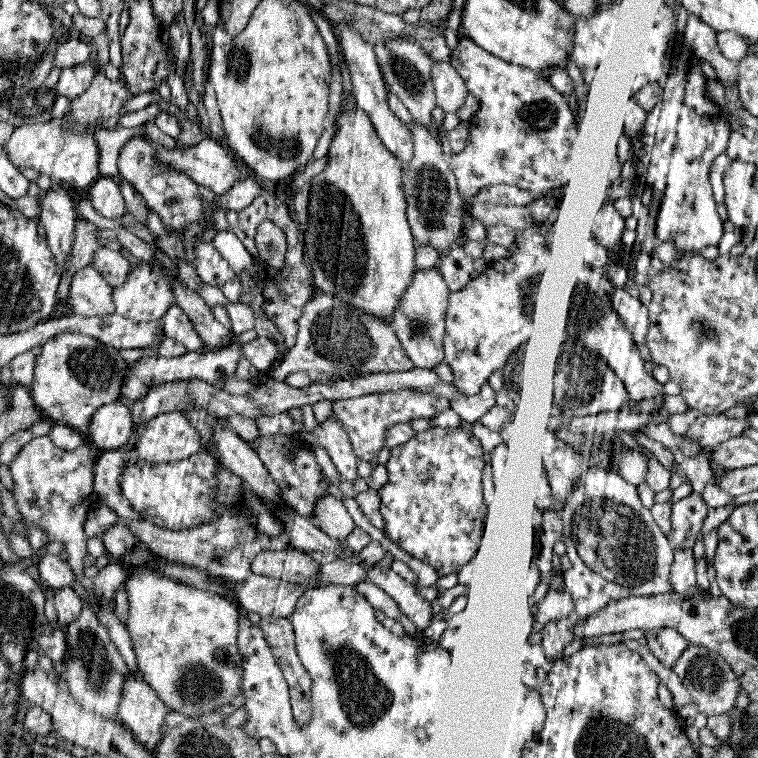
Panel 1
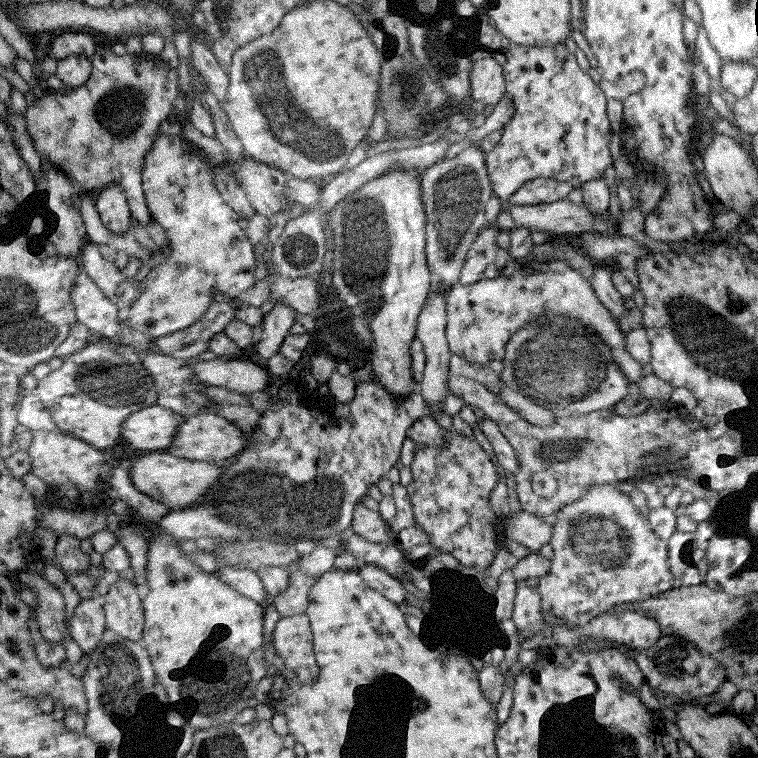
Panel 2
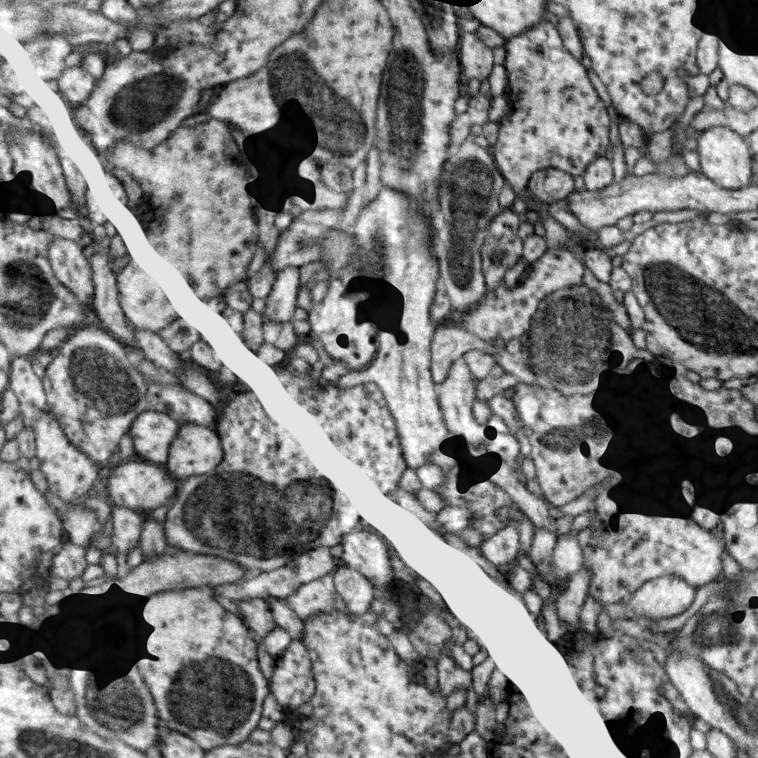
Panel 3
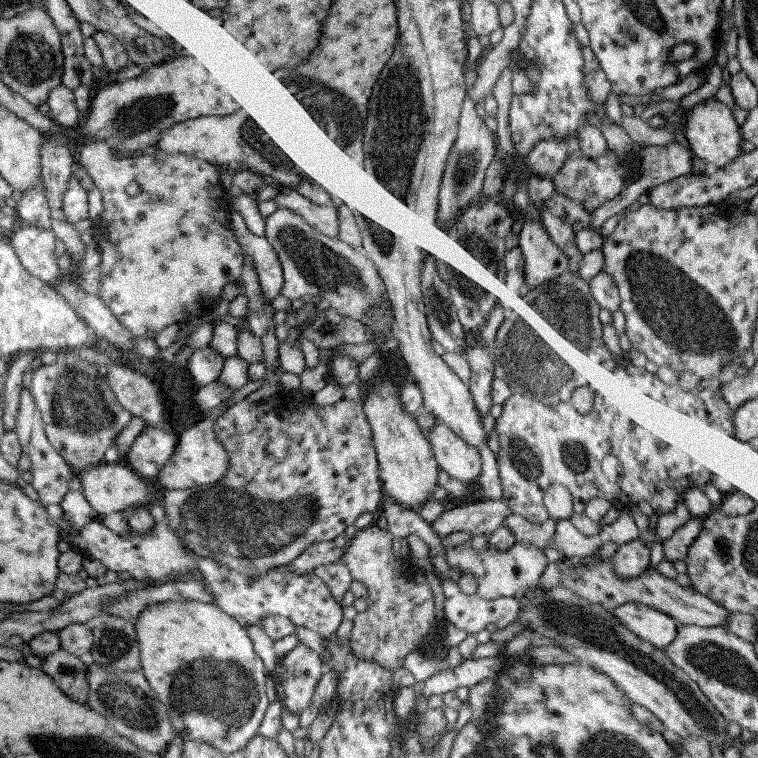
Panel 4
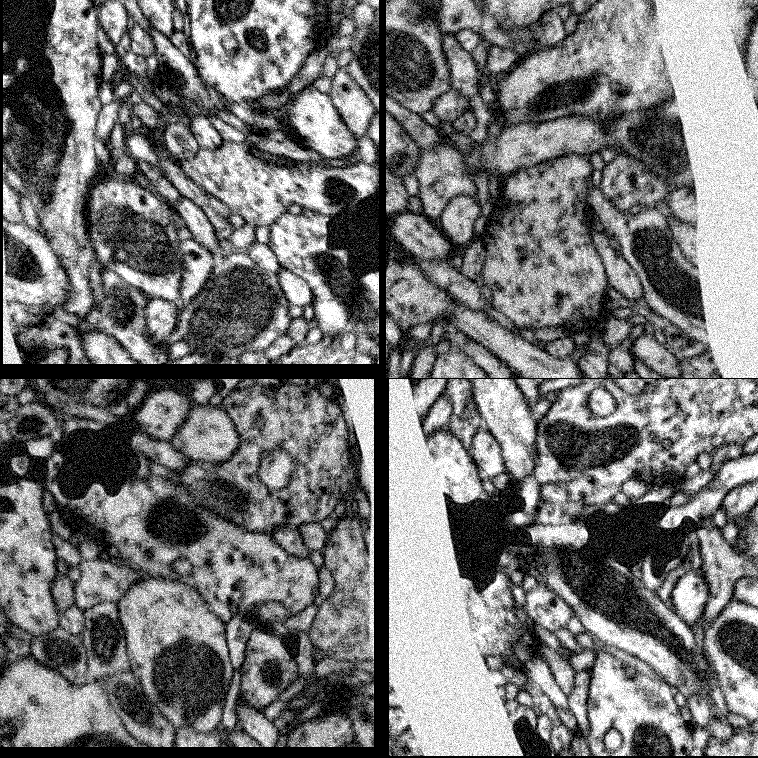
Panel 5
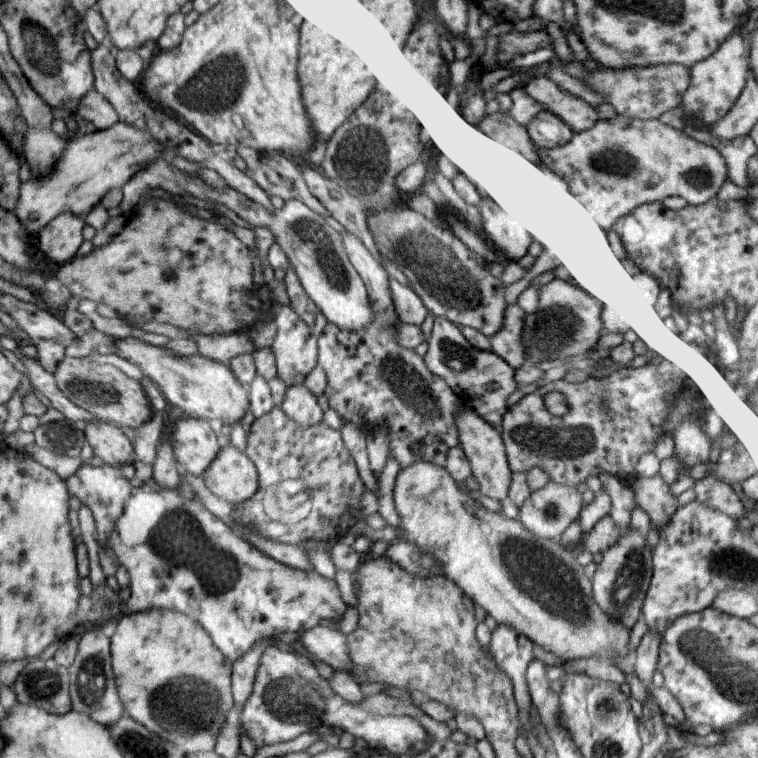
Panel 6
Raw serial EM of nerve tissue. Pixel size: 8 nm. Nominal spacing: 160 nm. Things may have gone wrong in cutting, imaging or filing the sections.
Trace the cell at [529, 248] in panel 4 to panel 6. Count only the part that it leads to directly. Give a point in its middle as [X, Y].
[503, 226]

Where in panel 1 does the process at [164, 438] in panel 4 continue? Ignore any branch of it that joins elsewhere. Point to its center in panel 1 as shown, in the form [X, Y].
[112, 427]

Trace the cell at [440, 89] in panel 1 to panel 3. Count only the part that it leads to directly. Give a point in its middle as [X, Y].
[475, 57]

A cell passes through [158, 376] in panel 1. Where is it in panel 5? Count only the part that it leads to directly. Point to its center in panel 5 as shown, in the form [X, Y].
[624, 279]

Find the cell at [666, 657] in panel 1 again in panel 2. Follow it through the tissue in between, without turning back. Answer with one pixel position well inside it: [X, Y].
[631, 628]

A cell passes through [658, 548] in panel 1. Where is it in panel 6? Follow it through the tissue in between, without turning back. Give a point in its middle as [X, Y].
[737, 602]

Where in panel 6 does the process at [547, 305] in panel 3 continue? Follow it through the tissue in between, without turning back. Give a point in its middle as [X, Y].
[562, 331]

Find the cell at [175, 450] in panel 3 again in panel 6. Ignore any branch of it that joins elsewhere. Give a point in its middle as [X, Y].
[233, 476]

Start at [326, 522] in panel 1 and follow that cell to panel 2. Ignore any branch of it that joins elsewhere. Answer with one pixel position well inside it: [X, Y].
[369, 524]

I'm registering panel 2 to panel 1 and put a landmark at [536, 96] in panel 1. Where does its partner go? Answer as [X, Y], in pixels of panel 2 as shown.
[567, 93]

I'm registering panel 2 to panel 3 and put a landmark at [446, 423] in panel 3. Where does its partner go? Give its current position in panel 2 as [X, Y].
[430, 425]

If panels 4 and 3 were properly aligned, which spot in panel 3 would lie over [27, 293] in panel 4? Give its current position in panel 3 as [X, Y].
[51, 290]

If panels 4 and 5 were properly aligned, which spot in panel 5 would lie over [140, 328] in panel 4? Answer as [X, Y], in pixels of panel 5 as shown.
[525, 329]

